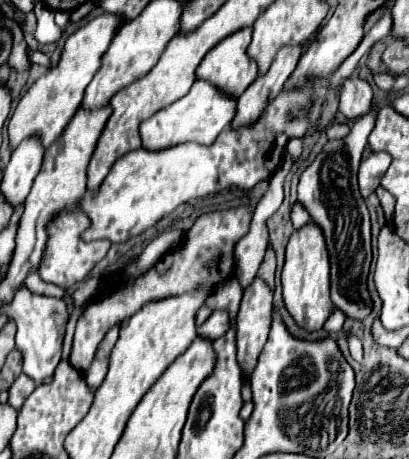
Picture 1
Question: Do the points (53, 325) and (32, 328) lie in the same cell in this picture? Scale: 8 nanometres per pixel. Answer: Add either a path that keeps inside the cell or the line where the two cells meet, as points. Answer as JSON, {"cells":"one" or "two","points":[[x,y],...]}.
{"cells":"one","points":[[42,330]]}

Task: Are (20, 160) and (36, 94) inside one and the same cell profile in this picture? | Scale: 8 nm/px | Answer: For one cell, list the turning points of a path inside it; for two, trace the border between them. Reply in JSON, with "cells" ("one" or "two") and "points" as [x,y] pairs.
{"cells":"two","points":[[12,148],[19,145],[23,139],[36,135],[40,137],[41,143],[46,150]]}

